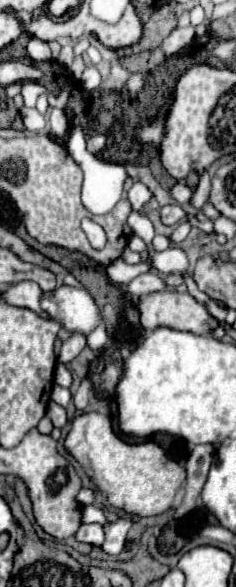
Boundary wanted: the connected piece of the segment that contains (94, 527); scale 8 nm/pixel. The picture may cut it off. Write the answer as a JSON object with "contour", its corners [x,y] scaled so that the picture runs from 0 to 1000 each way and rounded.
{"contour":[[[343,893],[318,917],[335,923],[377,923],[377,927],[411,930],[436,923],[436,899],[428,899],[428,893]]]}

